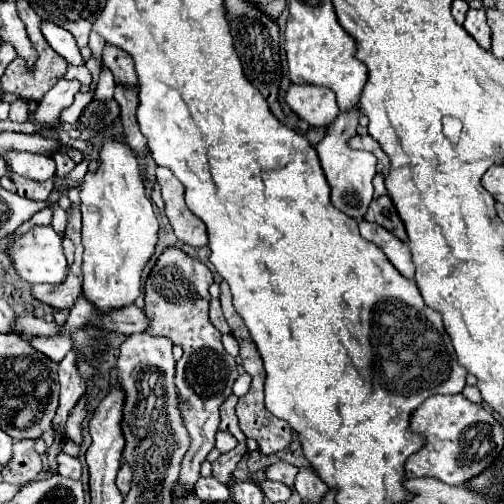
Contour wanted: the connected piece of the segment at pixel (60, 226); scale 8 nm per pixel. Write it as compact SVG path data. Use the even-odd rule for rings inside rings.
M53 205L49 207L53 211L52 228L62 236L62 232L66 228L66 222L68 222L68 216L66 216L66 212L60 212L60 208L53 208Z

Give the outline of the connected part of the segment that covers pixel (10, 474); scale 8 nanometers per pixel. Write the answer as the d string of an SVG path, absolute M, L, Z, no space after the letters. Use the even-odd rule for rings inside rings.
M20 440L14 444L14 458L4 466L2 478L10 484L28 484L42 472L40 454L34 450L34 440Z

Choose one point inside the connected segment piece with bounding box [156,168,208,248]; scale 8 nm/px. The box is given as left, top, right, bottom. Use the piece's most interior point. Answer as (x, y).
(186, 226)

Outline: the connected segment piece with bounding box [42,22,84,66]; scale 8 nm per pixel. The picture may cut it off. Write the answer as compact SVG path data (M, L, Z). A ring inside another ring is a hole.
M44 22L44 24L42 24L42 34L44 34L44 38L48 40L48 44L50 44L68 64L72 64L72 66L84 66L84 58L82 58L78 46L76 46L74 36L72 36L68 30L64 30L64 28L60 28L60 26L52 24L52 22Z

